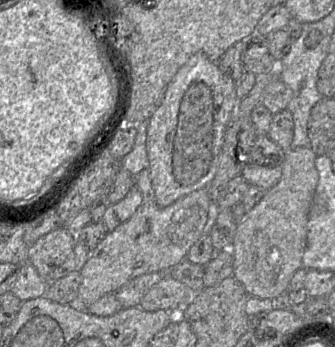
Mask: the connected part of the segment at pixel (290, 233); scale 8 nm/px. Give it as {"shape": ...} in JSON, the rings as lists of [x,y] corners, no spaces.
{"shape":[[[310,147],[286,150],[279,182],[266,191],[236,228],[230,246],[233,255],[232,277],[241,283],[248,296],[277,298],[287,292],[294,273],[302,268],[309,211],[319,179],[316,157]]]}

